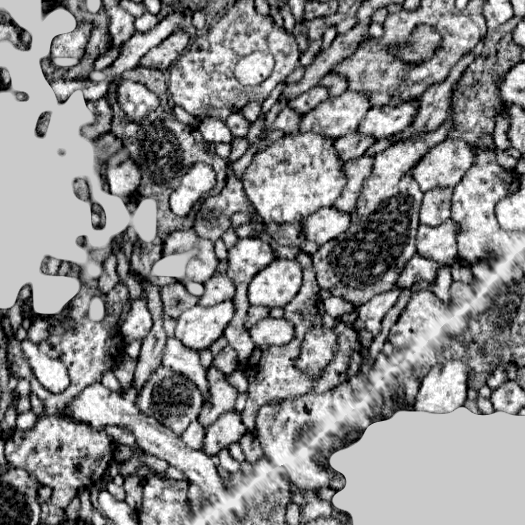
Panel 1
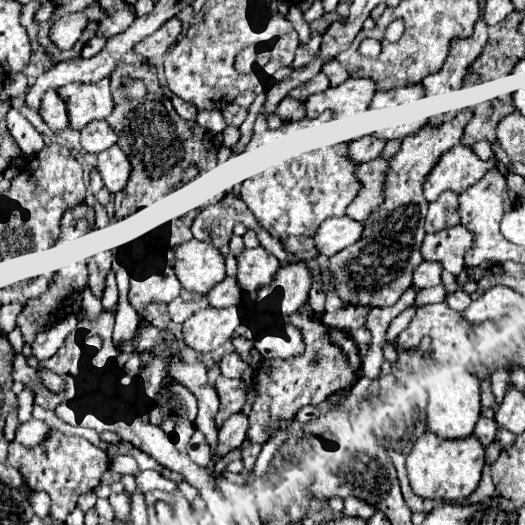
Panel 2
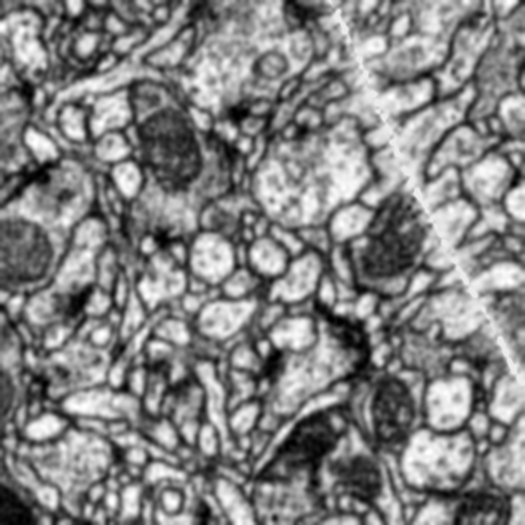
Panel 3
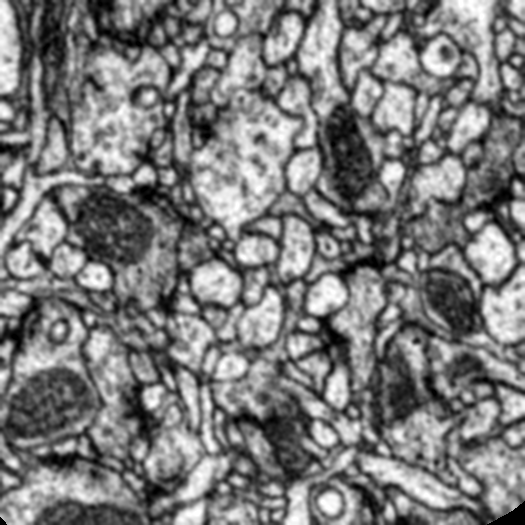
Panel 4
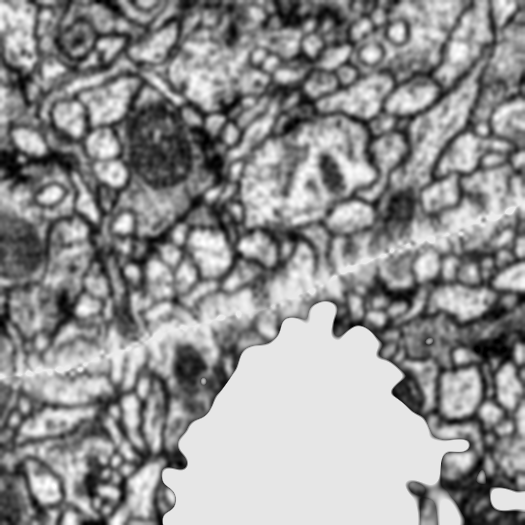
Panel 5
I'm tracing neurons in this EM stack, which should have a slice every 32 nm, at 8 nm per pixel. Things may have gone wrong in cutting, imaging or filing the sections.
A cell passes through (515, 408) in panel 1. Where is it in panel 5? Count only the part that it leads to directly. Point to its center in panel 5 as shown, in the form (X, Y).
(509, 392)

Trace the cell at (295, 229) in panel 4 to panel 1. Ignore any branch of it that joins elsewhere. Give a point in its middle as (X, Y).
(276, 285)

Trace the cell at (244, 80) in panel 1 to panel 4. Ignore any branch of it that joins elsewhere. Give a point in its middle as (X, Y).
(147, 97)

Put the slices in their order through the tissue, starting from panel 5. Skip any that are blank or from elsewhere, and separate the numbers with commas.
5, 4, 3, 2, 1

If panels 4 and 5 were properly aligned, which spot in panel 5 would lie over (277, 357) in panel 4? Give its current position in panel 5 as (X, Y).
(223, 342)

